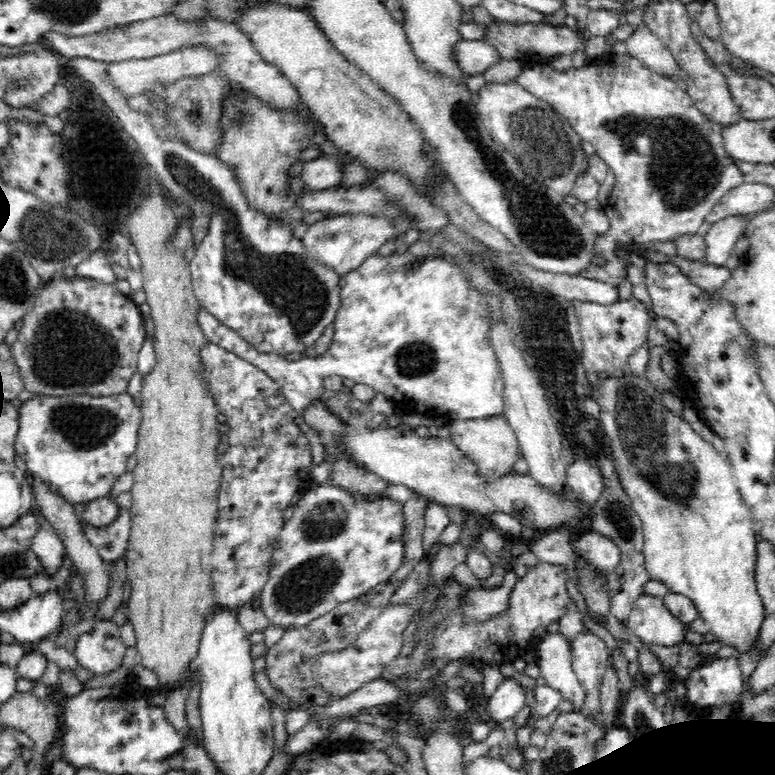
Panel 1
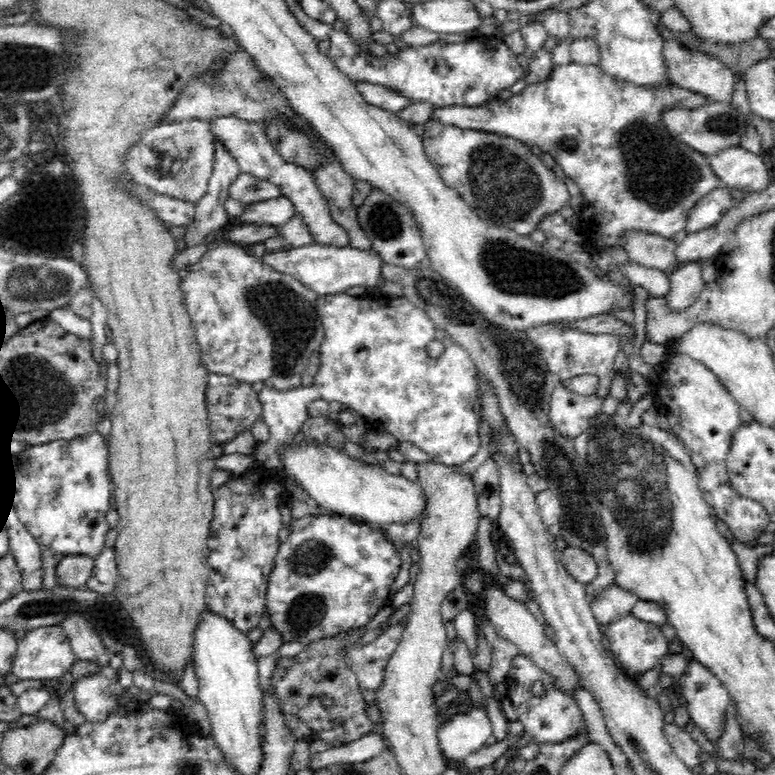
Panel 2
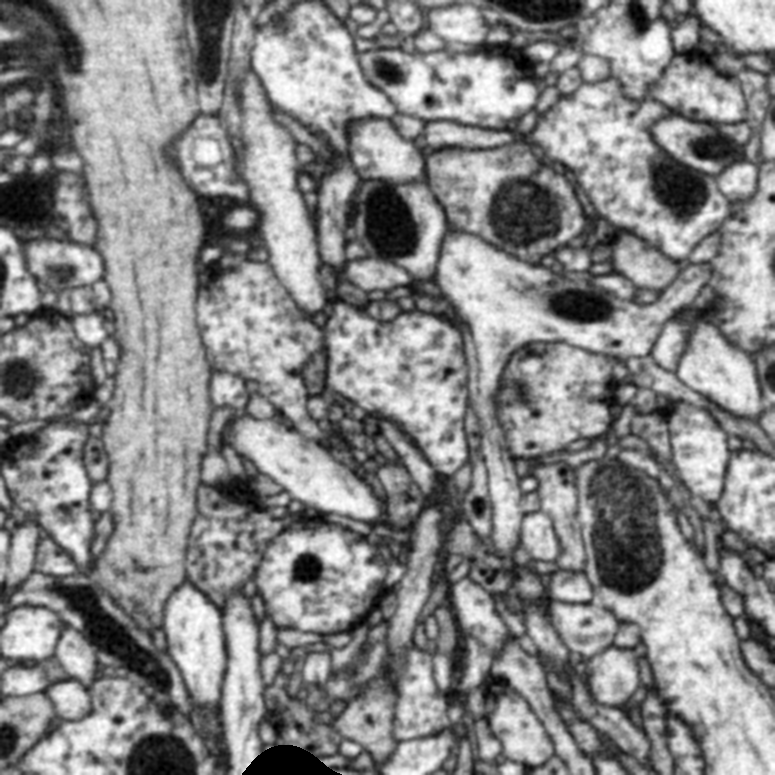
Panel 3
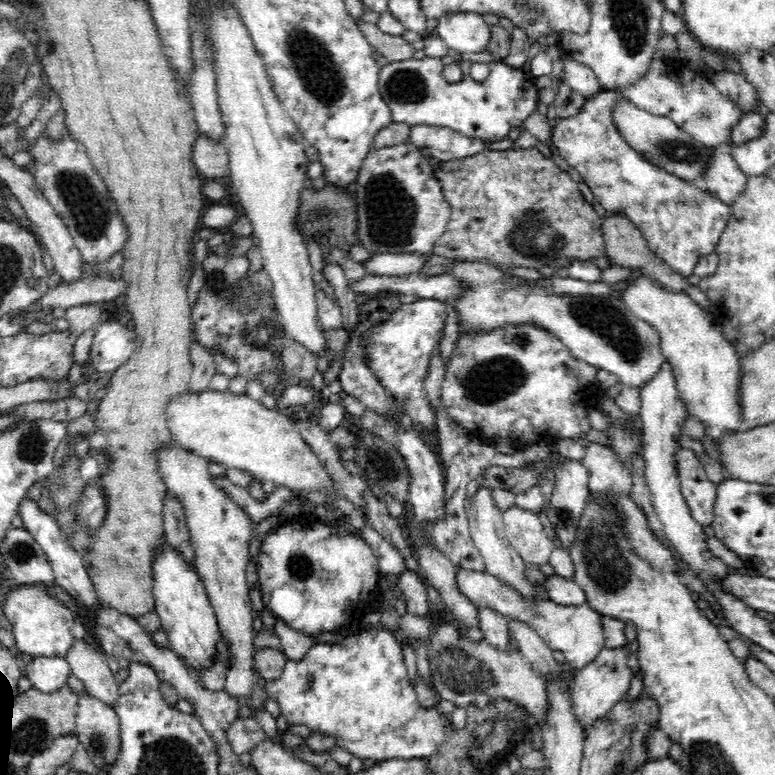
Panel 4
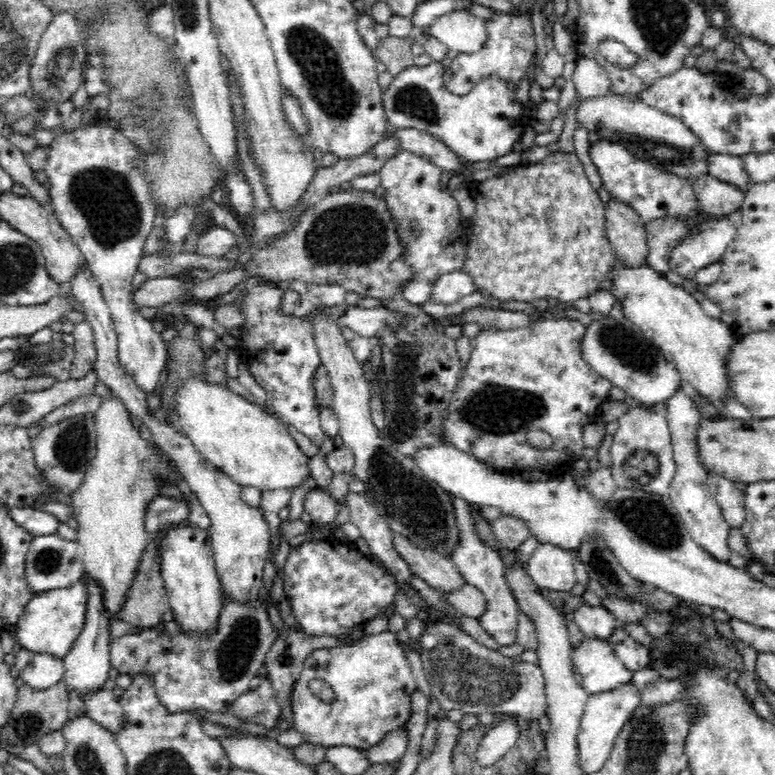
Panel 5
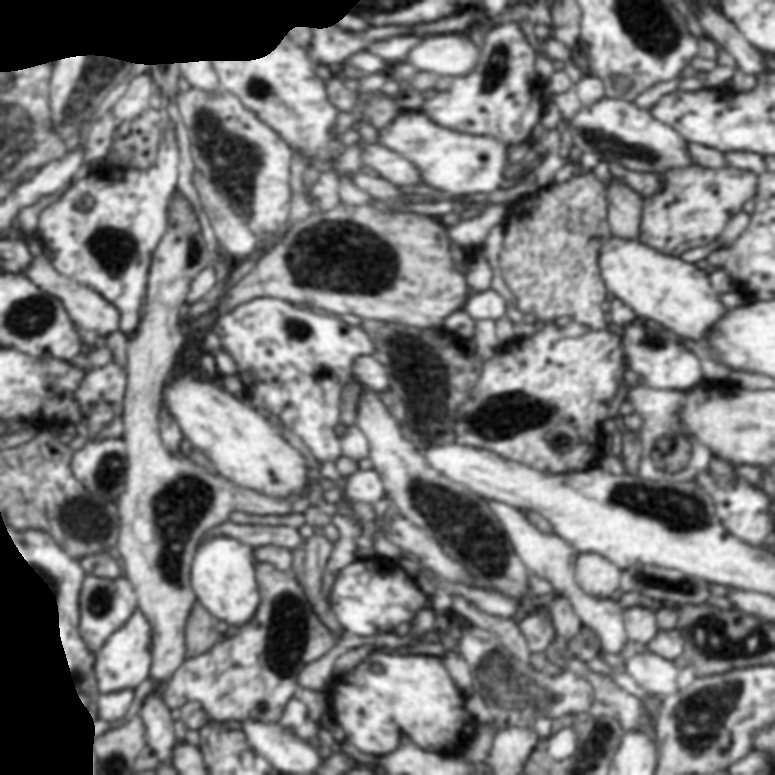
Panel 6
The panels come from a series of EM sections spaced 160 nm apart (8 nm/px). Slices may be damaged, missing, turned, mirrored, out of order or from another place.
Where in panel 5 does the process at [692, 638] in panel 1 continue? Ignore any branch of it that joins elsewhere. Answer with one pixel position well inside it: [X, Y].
[606, 715]

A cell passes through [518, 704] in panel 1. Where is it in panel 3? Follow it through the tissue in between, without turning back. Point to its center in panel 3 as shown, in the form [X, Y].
[413, 761]

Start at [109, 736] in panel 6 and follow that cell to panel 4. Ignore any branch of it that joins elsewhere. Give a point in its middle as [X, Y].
[30, 725]

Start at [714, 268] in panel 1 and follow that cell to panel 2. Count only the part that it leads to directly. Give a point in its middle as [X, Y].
[657, 282]

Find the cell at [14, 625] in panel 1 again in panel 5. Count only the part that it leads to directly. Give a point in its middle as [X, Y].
[50, 623]

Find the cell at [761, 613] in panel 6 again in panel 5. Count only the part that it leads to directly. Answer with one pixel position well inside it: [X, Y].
[767, 642]

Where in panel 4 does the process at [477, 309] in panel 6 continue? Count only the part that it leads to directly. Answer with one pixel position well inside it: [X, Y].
[400, 265]

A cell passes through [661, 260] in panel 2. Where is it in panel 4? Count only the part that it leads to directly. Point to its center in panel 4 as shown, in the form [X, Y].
[628, 249]

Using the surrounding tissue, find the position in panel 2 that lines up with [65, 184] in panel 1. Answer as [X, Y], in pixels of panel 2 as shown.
[29, 237]

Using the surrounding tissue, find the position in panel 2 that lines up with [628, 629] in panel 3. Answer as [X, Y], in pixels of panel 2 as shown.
[648, 602]

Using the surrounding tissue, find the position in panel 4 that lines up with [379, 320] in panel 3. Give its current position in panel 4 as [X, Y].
[362, 307]

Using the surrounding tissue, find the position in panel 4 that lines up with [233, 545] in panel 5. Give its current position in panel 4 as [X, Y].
[210, 529]

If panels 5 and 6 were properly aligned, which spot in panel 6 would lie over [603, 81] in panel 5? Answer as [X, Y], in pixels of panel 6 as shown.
[609, 103]

